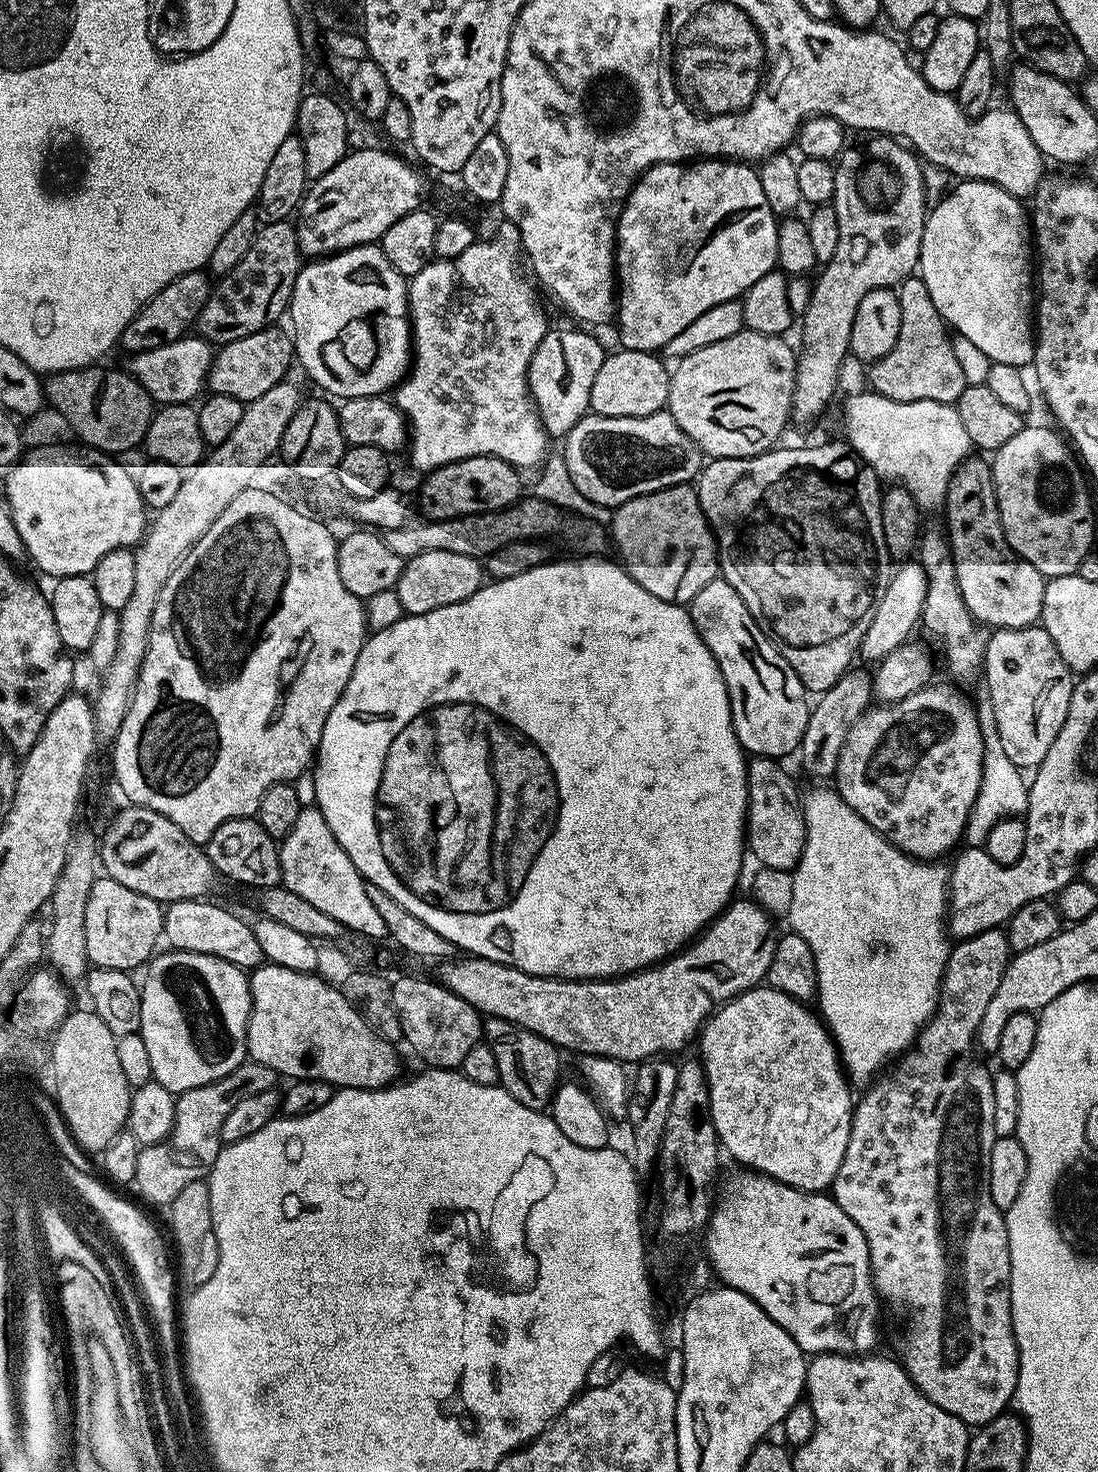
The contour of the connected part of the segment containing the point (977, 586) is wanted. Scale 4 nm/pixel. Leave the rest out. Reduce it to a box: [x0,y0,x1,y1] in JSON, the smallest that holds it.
[942,458,1046,630]

